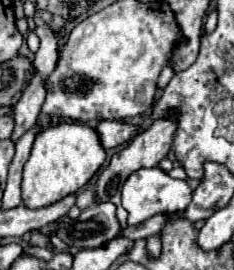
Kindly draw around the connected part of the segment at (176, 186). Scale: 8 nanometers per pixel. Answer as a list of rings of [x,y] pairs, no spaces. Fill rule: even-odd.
[[[158,167],[134,171],[122,187],[122,207],[128,211],[128,225],[140,225],[142,221],[164,211],[186,209],[190,201],[192,201],[192,189],[188,187],[188,183],[172,179]]]

